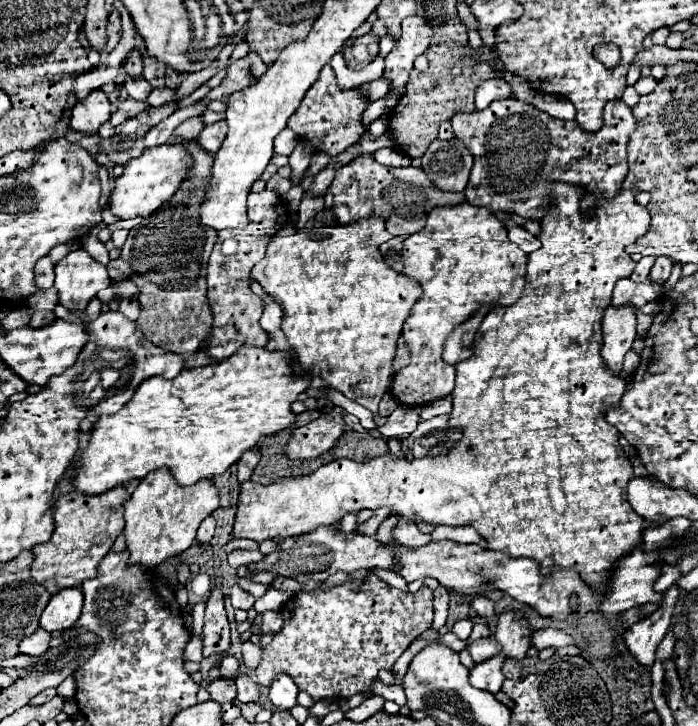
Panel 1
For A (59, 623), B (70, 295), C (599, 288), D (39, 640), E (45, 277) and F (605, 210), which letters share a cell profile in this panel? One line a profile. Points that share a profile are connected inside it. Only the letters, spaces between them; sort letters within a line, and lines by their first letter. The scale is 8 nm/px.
A
B
C F
D
E

